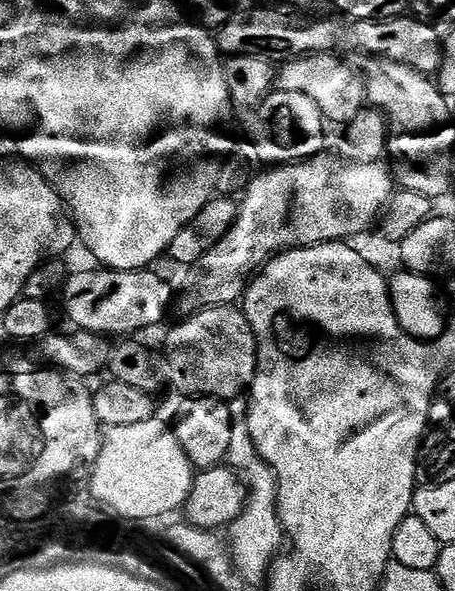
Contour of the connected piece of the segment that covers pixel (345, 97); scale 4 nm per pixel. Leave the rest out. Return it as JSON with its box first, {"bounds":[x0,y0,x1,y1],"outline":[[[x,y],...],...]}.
{"bounds":[275,53,365,124],"outline":[[[321,53],[318,55],[303,55],[300,59],[289,59],[284,67],[275,72],[275,86],[281,91],[304,93],[318,105],[325,120],[329,124],[351,123],[358,113],[365,110],[364,80],[358,74],[351,62],[343,63],[336,53]]]}

